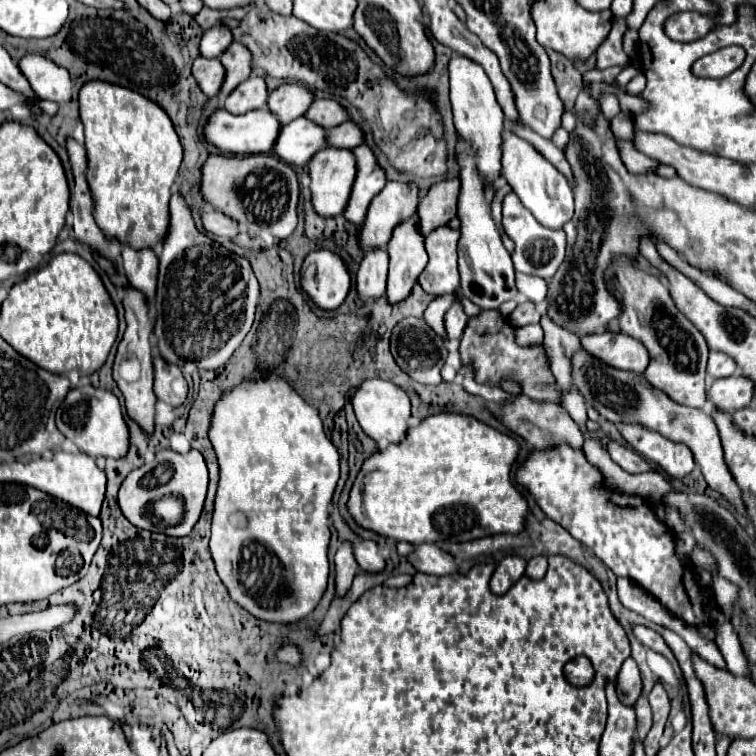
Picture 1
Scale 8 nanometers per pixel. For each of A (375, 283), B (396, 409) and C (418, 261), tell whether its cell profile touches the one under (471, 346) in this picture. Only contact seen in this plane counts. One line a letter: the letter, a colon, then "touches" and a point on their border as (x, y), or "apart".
A: apart
B: apart
C: apart

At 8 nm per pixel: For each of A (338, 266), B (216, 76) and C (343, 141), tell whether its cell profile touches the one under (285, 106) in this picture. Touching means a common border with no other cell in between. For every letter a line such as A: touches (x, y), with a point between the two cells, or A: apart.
A: apart
B: apart
C: apart

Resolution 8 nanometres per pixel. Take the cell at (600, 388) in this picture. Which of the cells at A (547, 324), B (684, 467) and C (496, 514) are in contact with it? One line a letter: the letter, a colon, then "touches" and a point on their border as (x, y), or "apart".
A: touches (570, 366)
B: touches (665, 437)
C: apart

